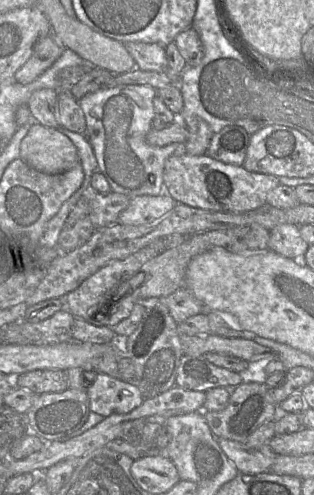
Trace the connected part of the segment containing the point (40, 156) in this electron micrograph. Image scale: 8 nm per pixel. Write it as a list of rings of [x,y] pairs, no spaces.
[[[32,124],[21,141],[20,158],[46,174],[61,174],[80,162],[73,142],[56,128]]]

